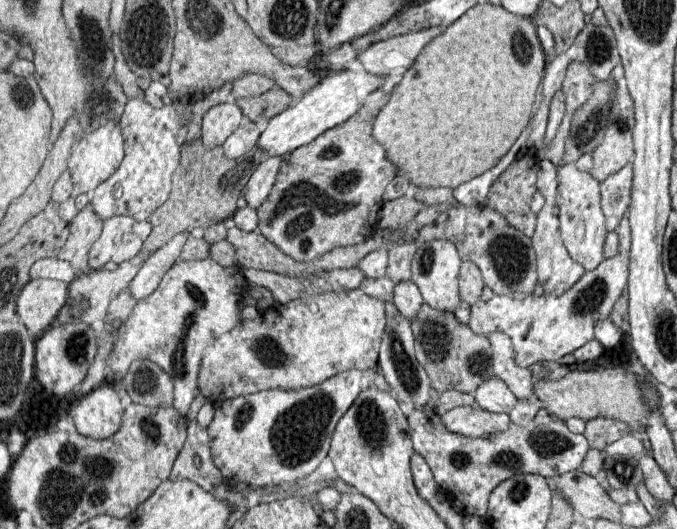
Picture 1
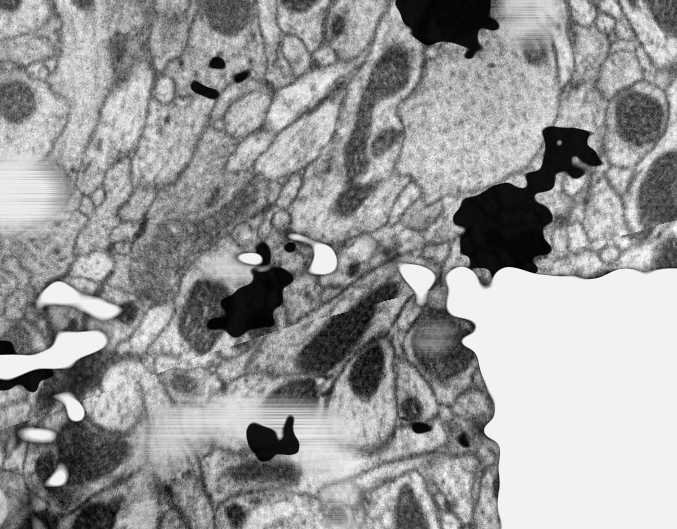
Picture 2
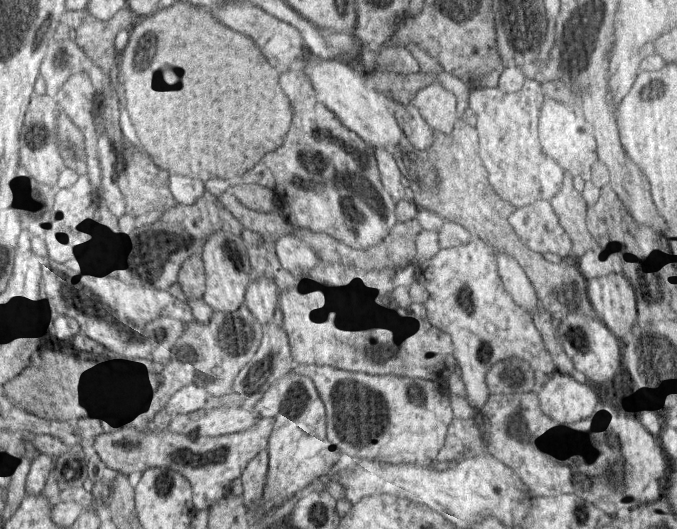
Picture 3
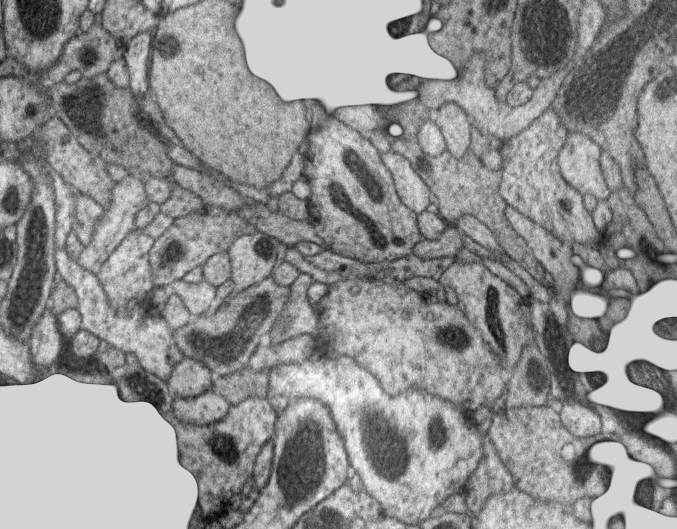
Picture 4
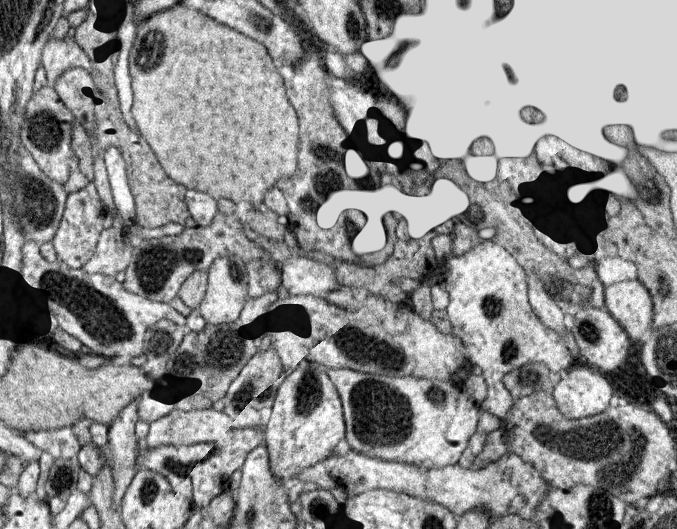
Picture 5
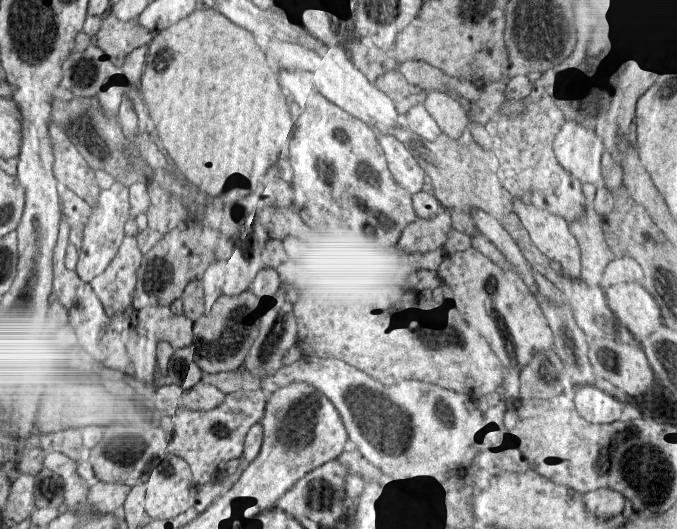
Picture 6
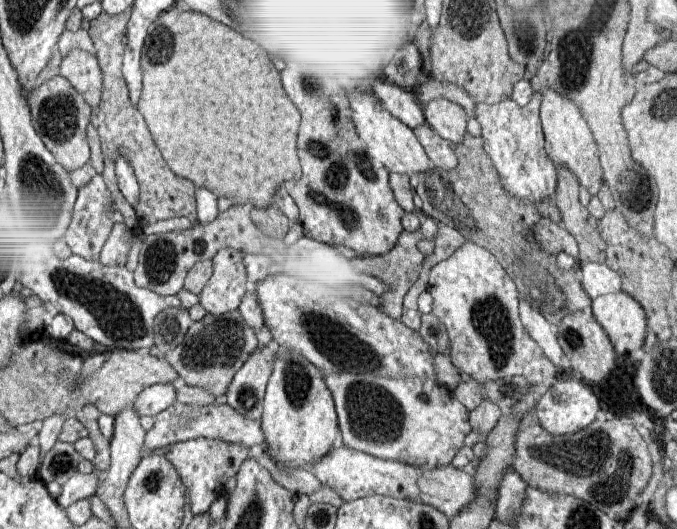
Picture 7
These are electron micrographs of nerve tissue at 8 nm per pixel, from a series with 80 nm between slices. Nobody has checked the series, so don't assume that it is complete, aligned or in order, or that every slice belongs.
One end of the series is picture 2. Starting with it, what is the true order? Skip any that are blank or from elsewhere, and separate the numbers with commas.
2, 7, 5, 3, 1, 6, 4

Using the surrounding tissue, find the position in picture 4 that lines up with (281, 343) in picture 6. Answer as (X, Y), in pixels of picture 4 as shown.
(293, 332)

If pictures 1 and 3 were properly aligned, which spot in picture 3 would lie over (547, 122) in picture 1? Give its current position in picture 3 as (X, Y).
(112, 130)

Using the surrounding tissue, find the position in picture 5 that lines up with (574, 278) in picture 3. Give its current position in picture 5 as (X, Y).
(595, 283)

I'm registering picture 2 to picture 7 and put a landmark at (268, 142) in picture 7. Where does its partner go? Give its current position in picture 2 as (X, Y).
(431, 134)

